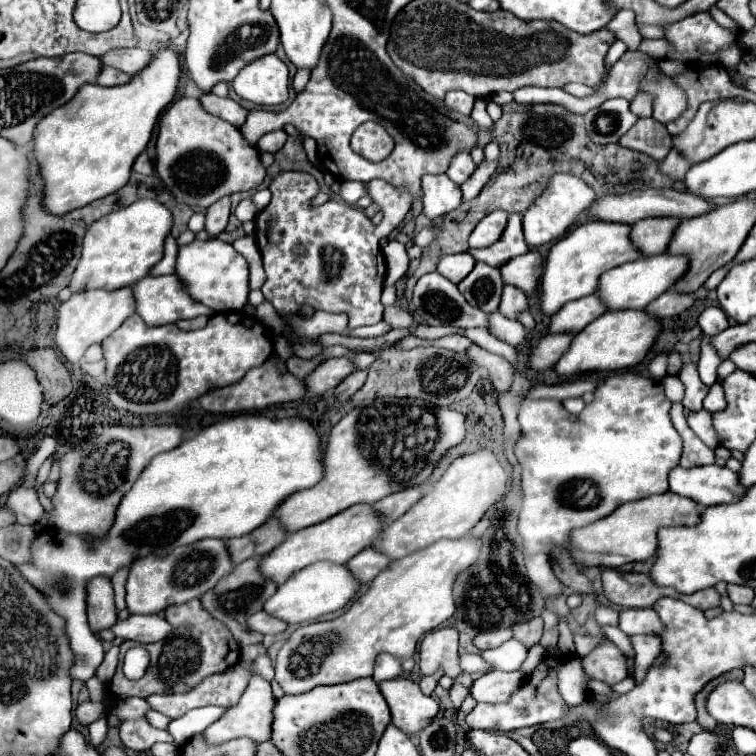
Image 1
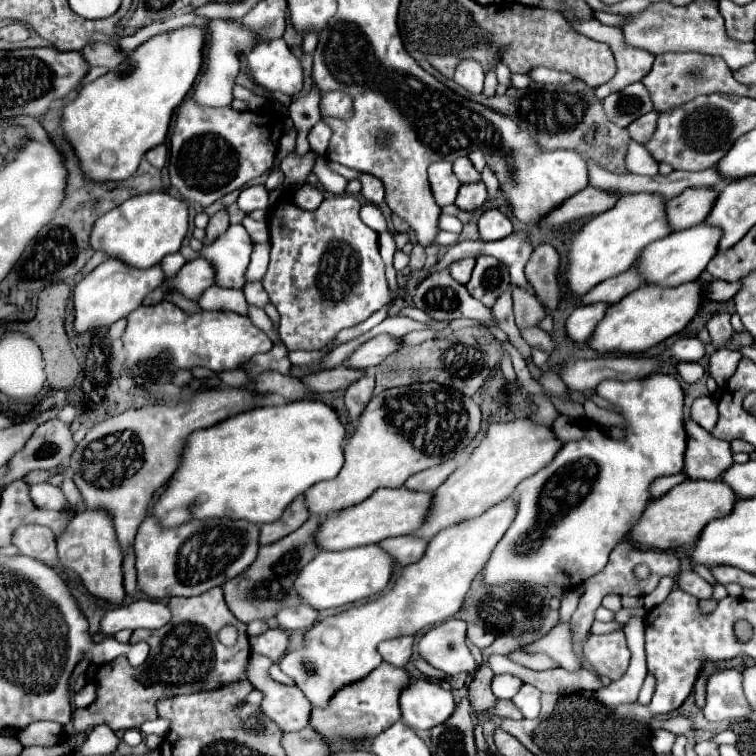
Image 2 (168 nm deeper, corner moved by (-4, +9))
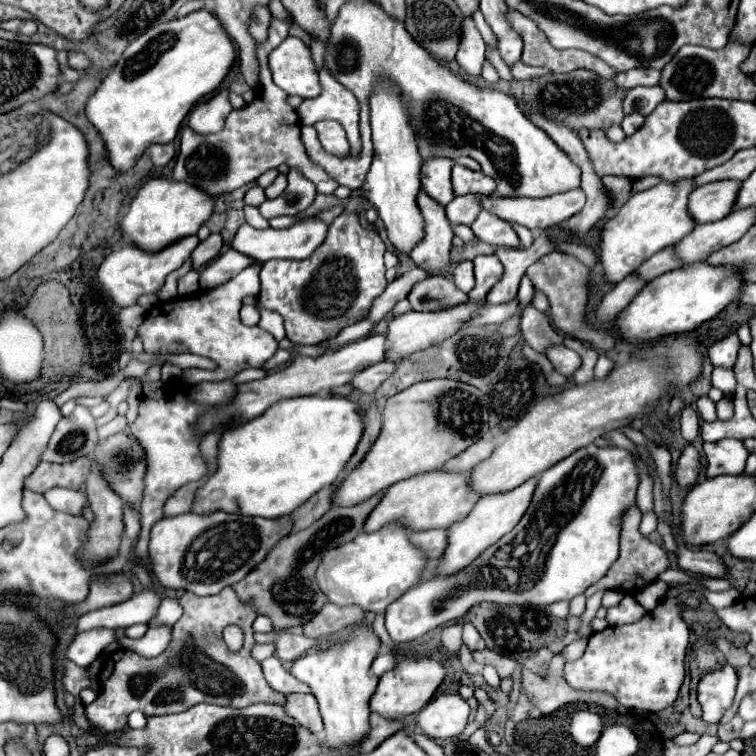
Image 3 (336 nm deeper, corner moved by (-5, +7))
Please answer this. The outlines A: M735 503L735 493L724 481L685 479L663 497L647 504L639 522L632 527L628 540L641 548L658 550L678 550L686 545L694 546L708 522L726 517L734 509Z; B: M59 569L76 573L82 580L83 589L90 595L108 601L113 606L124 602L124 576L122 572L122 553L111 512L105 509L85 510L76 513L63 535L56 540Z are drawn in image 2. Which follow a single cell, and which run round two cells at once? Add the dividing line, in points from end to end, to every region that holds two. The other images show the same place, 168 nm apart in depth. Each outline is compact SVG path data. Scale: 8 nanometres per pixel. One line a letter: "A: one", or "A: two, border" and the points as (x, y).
A: one
B: one

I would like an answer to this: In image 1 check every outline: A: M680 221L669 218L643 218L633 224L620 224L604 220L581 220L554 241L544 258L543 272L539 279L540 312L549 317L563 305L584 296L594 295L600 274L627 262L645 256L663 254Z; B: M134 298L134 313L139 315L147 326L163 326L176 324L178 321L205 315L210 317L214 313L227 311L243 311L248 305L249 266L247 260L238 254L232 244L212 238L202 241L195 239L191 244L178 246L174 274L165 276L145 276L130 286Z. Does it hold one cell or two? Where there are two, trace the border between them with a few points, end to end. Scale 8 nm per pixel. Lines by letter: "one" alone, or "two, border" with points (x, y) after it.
A: two, border (630, 225), (630, 242), (641, 255)
B: two, border (174, 272), (180, 281), (181, 287), (196, 301), (206, 305), (214, 312)

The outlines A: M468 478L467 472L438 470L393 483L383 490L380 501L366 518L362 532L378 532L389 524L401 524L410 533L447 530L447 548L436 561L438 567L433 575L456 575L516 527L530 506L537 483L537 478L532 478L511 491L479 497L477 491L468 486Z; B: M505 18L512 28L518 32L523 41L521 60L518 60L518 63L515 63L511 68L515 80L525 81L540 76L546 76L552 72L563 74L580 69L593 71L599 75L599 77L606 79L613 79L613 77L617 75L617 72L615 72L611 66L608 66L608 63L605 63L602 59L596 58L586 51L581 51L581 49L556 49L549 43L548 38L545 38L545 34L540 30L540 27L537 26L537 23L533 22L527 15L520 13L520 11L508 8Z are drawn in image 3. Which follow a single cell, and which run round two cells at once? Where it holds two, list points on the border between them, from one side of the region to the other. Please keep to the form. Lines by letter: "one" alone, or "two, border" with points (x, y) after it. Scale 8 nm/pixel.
A: two, border (479, 497), (475, 505), (447, 530)
B: two, border (520, 60), (525, 64), (544, 66), (553, 71)

